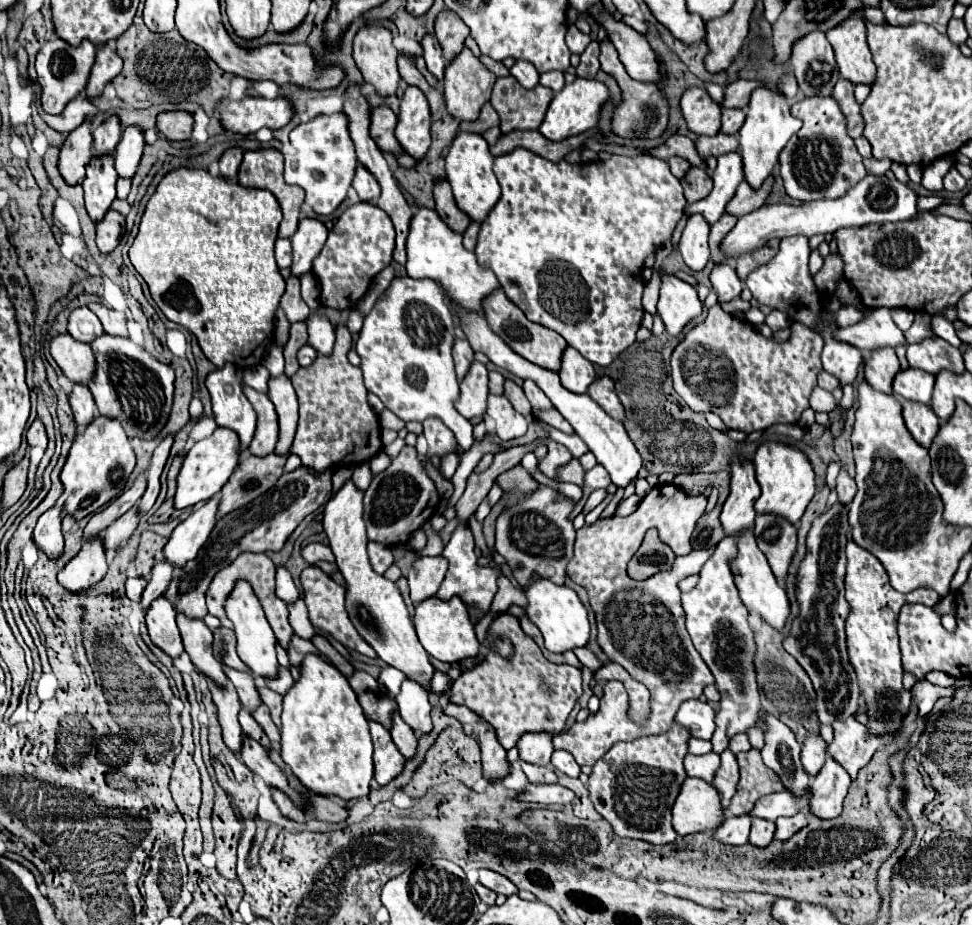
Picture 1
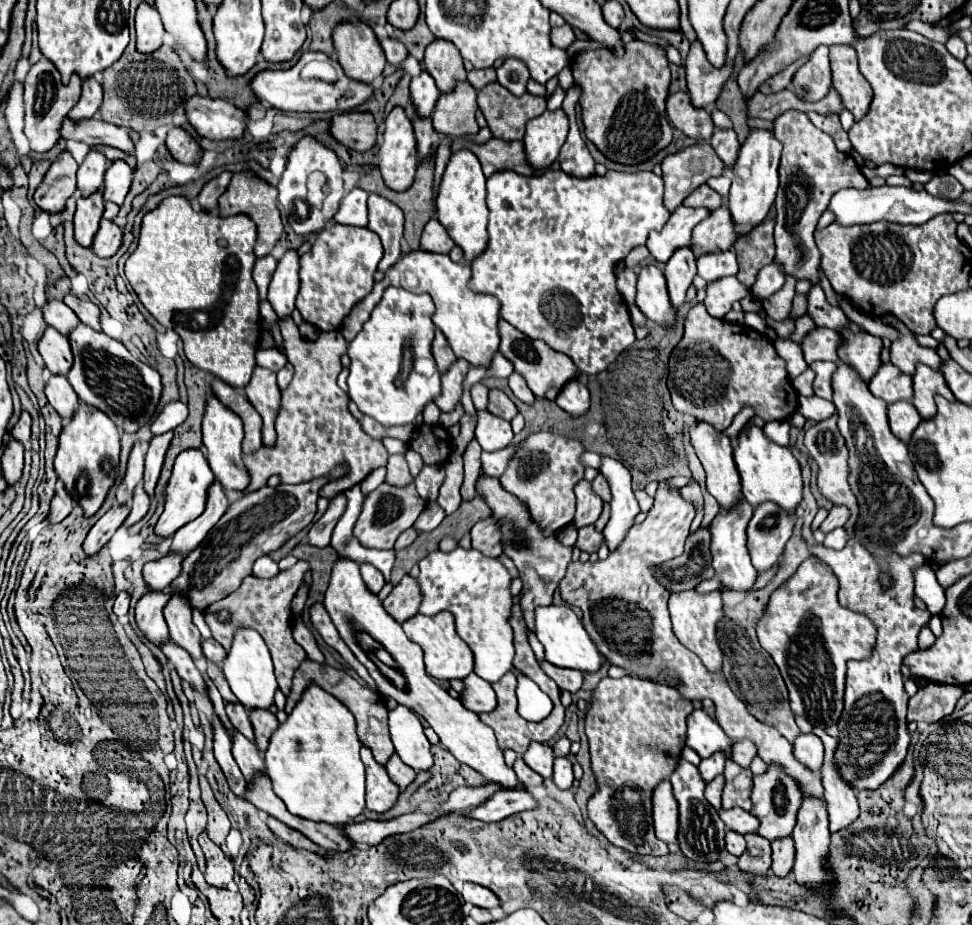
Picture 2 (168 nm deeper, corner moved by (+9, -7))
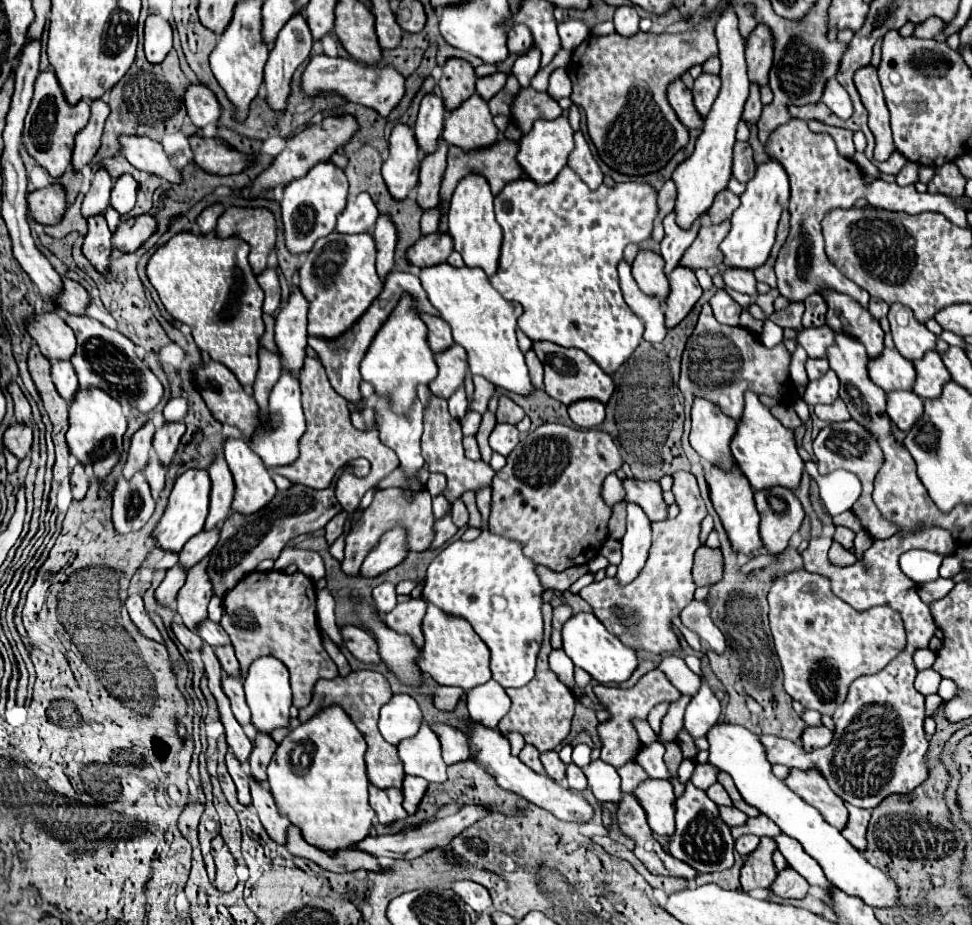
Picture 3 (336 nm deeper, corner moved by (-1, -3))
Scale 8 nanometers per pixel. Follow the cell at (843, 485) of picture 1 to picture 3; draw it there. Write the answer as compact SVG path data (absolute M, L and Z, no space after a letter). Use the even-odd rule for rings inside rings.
M836 527L836 531L834 531L834 537L836 537L836 541L842 545L842 547L846 547L846 549L852 549L852 541L854 541L854 531L852 529L848 529L848 527Z

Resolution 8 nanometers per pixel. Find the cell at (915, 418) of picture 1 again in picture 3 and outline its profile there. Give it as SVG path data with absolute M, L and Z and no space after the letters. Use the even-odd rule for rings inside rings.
M892 391L888 393L888 415L900 431L910 431L922 415L922 399L914 391Z

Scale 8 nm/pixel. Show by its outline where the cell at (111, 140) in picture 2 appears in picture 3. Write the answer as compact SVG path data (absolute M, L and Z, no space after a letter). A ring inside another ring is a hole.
M122 135L122 139L118 141L122 143L122 155L136 169L156 173L170 183L180 183L180 171L172 167L168 155L158 141L152 141L146 135Z

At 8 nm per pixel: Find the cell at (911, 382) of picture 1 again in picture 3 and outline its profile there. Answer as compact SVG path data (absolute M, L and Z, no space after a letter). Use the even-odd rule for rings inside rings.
M884 349L878 359L870 359L868 367L870 379L882 387L886 393L898 389L912 389L916 379L916 369L912 361L902 357L896 349Z

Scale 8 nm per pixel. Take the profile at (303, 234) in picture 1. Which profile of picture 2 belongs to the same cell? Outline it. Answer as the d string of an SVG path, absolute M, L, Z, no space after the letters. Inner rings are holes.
M286 251L286 255L280 259L278 269L270 281L268 301L272 309L276 311L278 319L286 319L294 311L294 301L298 295L298 253Z

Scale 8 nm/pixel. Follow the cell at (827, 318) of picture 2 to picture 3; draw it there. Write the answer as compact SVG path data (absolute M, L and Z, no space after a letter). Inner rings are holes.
M814 293L814 295L806 297L804 303L806 303L806 311L804 311L804 317L802 317L804 327L818 327L818 325L826 323L828 305L826 305L826 301L820 293Z

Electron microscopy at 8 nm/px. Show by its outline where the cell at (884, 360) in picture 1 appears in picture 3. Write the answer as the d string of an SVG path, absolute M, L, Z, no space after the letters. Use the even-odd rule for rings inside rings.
M820 291L828 303L826 325L830 325L836 333L852 335L858 339L870 357L878 357L884 351L884 331L880 323L862 309L848 295L840 295L836 291Z

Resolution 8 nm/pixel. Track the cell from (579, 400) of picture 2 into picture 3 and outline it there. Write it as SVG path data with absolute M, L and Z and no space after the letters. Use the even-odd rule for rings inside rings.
M580 399L568 407L568 413L570 419L582 429L592 429L604 421L604 405L596 399Z

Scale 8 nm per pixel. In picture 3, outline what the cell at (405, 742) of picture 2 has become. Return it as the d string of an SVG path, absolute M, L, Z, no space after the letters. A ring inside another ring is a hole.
M426 721L420 723L414 737L398 743L398 751L408 775L424 777L430 783L446 781L446 763L440 755L440 739Z

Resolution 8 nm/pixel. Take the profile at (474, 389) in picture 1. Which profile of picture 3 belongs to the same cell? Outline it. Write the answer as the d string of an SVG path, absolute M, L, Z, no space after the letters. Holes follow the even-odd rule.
M452 345L448 351L436 355L438 363L438 379L434 379L428 387L436 397L448 399L458 387L464 385L464 377L468 373L466 349L460 345Z

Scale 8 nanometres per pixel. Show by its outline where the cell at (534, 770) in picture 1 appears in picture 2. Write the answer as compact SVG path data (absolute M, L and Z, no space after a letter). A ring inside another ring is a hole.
M518 757L518 759L514 761L512 769L516 771L518 779L520 779L528 789L532 789L532 787L536 787L536 785L540 785L540 783L542 783L542 777L540 777L536 771L532 771L532 769L524 763L524 759L522 759L522 757Z

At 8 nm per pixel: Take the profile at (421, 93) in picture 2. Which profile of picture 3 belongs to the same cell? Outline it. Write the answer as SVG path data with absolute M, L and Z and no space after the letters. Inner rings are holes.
M426 93L420 103L420 113L414 125L416 141L424 153L432 153L436 149L438 137L442 135L446 107L438 93Z

